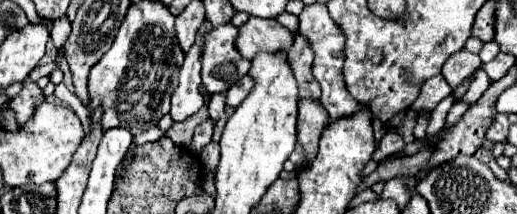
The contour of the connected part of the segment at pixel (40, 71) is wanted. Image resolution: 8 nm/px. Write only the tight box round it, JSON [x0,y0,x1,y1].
[29,62,58,82]

